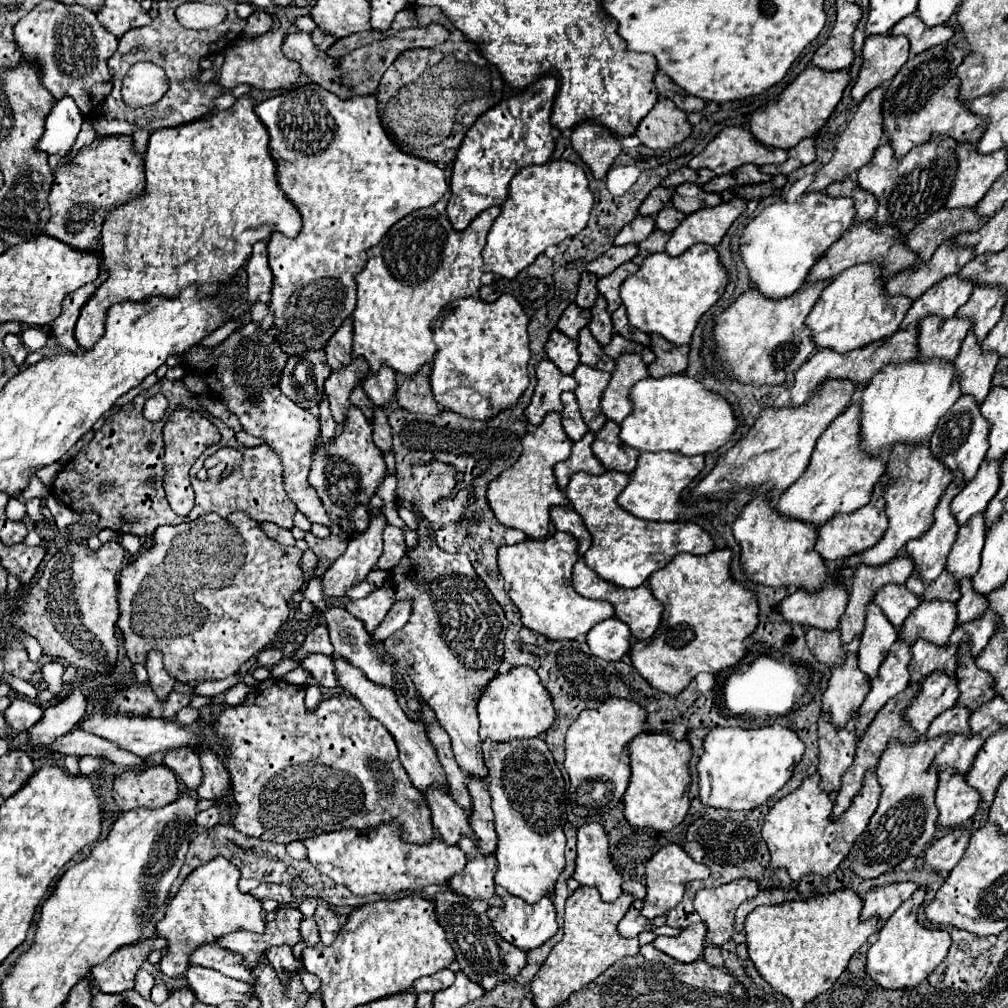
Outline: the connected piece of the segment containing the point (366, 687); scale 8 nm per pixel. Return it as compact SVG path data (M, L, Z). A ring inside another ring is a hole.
M335 660L335 668L337 668L337 678L339 678L339 684L341 688L345 688L349 694L353 694L355 698L361 700L361 704L367 708L367 712L377 718L395 738L397 742L397 748L399 748L399 760L403 764L403 768L407 770L409 774L409 780L413 782L413 786L421 792L425 792L425 788L429 788L429 784L441 784L441 788L445 788L447 792L447 776L437 760L437 754L435 754L435 748L433 744L429 744L427 736L425 736L425 728L421 728L421 724L417 722L411 722L403 708L399 706L397 702L397 696L391 688L385 688L385 686L379 686L379 684L373 684L371 680L367 680L363 676L363 672L355 666L351 666L347 660Z

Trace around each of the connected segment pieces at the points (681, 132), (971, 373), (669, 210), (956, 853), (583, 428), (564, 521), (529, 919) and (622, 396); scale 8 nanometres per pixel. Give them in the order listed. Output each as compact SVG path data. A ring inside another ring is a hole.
M659 98L653 110L641 120L635 134L647 148L669 150L691 134L691 124L687 122L687 114L671 100Z
M971 330L961 344L959 356L953 362L961 380L963 394L971 394L977 402L983 402L989 394L997 362L999 356L985 356L985 352L981 352L981 344Z
M665 206L665 208L657 214L655 222L657 222L657 228L659 228L659 230L673 232L673 230L685 220L685 216L687 216L687 214L679 212L677 208L673 208L673 206Z
M953 828L953 832L947 832L943 838L931 842L931 846L925 850L925 864L935 872L949 872L961 860L969 838L971 830Z
M563 392L561 394L561 400L563 400L563 406L565 406L563 412L561 412L561 416L563 416L563 428L565 428L567 436L573 442L577 442L577 440L583 438L583 434L587 434L589 428L587 428L587 424L581 418L579 404L575 400L575 394L573 392Z
M557 506L557 508L553 508L551 510L551 522L555 524L555 528L559 532L569 532L579 540L579 554L583 554L591 546L591 534L585 528L583 518L575 512L573 506L567 506L567 508Z
M497 886L497 896L501 896L501 900L505 902L505 908L489 908L487 916L493 924L493 928L513 946L529 952L533 948L539 948L543 942L547 942L551 936L557 934L557 922L555 922L555 906L551 902L551 898L541 898L535 906L527 904L525 900L511 896L509 892L505 892L501 886Z
M625 354L617 358L617 366L611 374L611 382L601 400L603 412L609 420L621 424L623 418L627 418L633 412L629 392L643 378L649 378L649 372L641 354Z

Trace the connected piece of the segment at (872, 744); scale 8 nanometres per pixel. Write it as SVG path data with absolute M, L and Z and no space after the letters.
M909 684L909 686L905 688L905 692L897 694L893 700L889 700L889 702L877 712L877 716L875 716L875 720L869 724L867 732L861 736L861 740L859 740L859 744L857 744L855 760L853 760L853 764L849 766L849 770L845 772L845 776L841 778L841 784L843 784L843 786L841 786L841 790L837 792L835 808L833 808L833 816L835 816L835 818L841 816L841 814L845 812L845 808L849 808L853 796L859 792L859 788L861 788L861 784L863 784L865 772L867 772L867 770L873 770L873 768L877 766L877 762L879 762L879 758L881 758L881 754L883 754L883 750L887 748L887 742L889 742L891 738L897 738L897 740L901 740L901 742L905 742L905 744L917 742L917 738L919 738L917 732L913 732L913 728L909 728L909 724L905 724L905 718L901 716L901 712L905 712L905 708L909 706L909 700L913 700L913 696L917 696L917 688L921 688L921 684Z

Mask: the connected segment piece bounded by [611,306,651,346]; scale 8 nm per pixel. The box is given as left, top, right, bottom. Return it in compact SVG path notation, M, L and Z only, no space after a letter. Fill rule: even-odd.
M619 306L619 308L611 314L611 318L613 318L613 328L615 328L615 332L621 334L623 338L627 338L627 340L631 340L631 342L637 342L637 344L643 344L643 346L651 344L651 338L647 338L645 332L633 328L633 326L627 322L627 314L625 314L625 308L623 308L623 306Z

